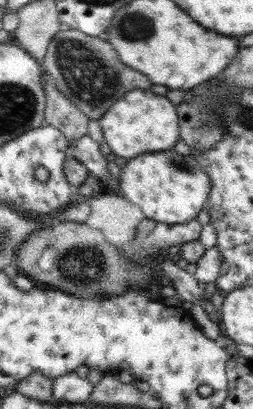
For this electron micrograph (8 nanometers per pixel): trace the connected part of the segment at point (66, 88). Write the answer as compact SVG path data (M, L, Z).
M77 29L59 31L50 41L40 64L45 78L51 79L58 91L90 120L99 120L124 93L133 89L150 90L153 84L143 73L124 65L110 43Z

